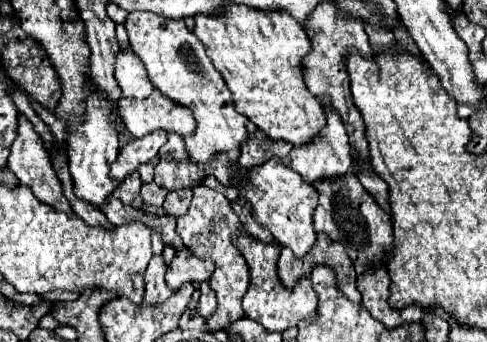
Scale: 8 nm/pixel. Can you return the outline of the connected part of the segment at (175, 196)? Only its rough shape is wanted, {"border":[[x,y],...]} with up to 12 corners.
{"border":[[171,190],[163,210],[183,216],[191,204],[193,190]]}

